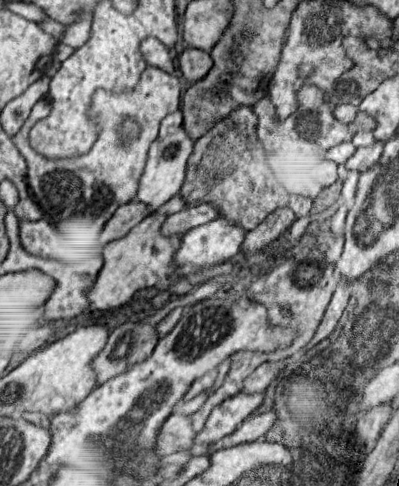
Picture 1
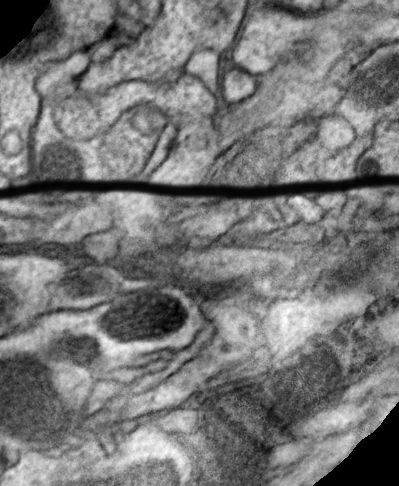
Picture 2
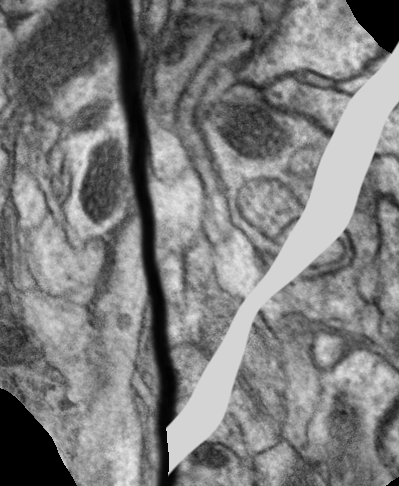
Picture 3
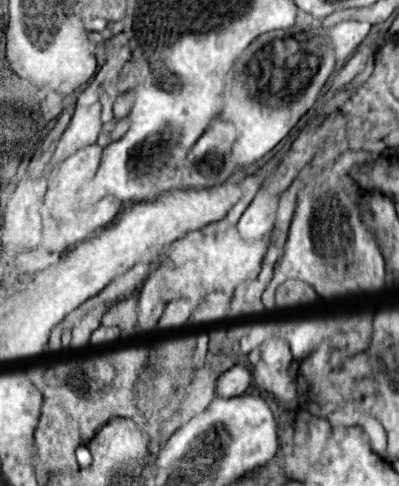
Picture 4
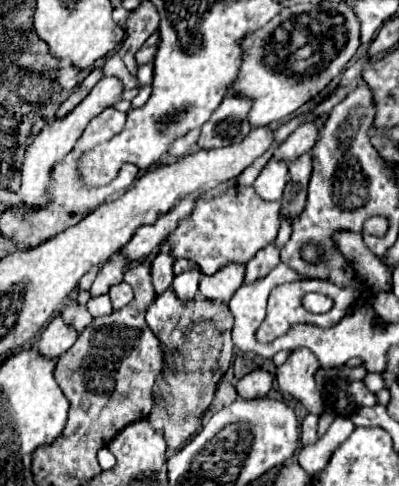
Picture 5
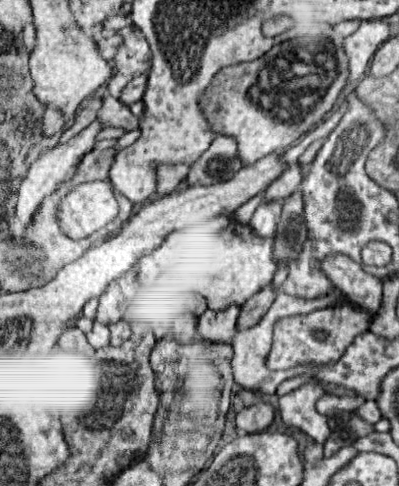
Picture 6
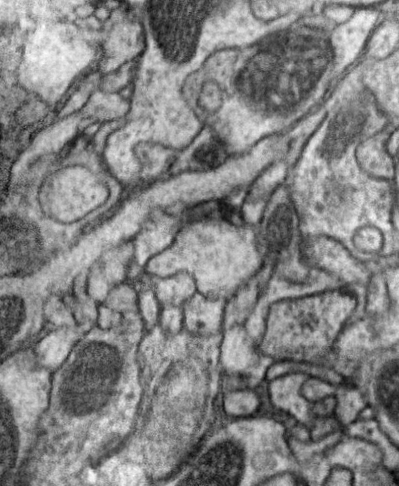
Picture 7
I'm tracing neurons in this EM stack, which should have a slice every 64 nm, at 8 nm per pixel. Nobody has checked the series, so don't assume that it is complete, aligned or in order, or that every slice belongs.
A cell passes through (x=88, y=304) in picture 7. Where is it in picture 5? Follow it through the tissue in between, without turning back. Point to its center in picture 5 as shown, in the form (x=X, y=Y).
(x=100, y=305)

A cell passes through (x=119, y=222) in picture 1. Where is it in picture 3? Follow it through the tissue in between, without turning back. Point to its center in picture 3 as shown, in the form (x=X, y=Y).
(x=218, y=221)

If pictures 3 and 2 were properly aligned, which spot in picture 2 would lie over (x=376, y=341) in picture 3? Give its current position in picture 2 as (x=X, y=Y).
(x=221, y=46)

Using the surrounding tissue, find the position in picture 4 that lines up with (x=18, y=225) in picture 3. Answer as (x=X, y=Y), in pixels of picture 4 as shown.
(x=65, y=135)

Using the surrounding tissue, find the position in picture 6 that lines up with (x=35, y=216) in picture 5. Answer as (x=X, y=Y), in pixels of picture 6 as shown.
(x=34, y=255)

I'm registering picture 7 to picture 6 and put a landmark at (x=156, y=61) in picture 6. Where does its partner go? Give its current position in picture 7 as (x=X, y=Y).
(x=150, y=44)

